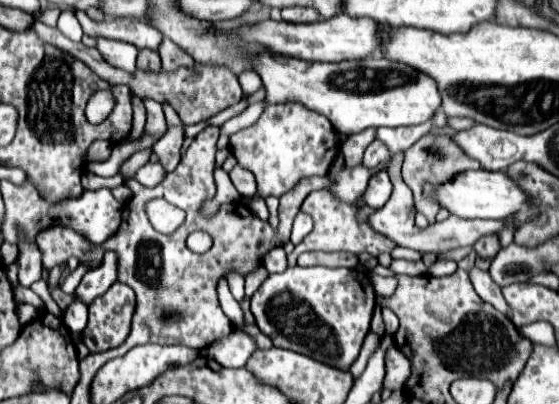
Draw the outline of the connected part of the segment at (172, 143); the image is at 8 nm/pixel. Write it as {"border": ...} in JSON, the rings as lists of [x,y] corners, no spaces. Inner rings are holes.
{"border":[[[163,104],[163,112],[165,112],[165,118],[167,118],[167,132],[165,136],[153,146],[153,154],[157,154],[161,166],[171,172],[177,168],[179,160],[181,160],[181,146],[183,146],[183,128],[185,124],[181,122],[181,118],[177,116],[177,112],[169,106],[169,104]]]}

